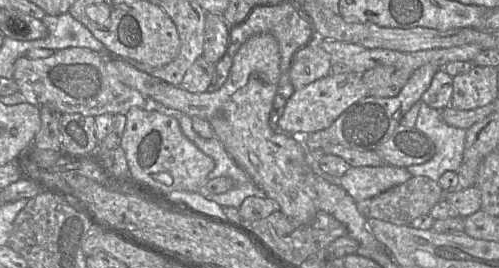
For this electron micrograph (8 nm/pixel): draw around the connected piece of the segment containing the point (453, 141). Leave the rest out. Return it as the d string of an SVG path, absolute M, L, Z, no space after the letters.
M421 101L415 128L427 135L435 145L435 154L423 164L406 169L412 176L425 176L436 182L446 171L457 171L463 157L466 130L446 124L441 111Z

